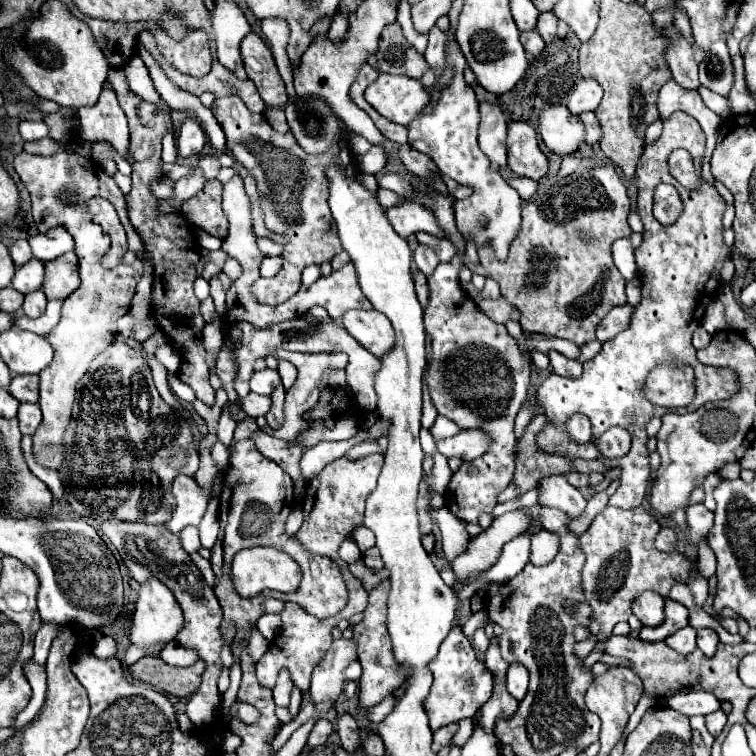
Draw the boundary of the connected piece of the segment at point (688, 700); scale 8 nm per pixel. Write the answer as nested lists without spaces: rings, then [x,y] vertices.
[[[708,691],[678,693],[678,695],[672,695],[672,697],[666,697],[664,705],[678,711],[678,713],[688,715],[688,717],[708,715],[708,713],[714,713],[716,709],[720,709],[720,701]]]

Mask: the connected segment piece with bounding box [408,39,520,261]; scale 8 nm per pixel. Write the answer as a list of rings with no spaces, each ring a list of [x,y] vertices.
[[[448,39],[446,43],[448,55],[446,55],[446,67],[454,69],[454,79],[448,83],[448,87],[442,91],[438,105],[430,115],[418,115],[408,125],[408,143],[420,151],[426,153],[438,169],[452,177],[460,185],[468,185],[474,189],[472,197],[466,197],[462,201],[454,201],[454,219],[458,225],[458,231],[464,233],[464,237],[474,237],[476,245],[490,243],[496,251],[496,257],[504,261],[508,255],[508,245],[512,243],[512,237],[516,237],[520,229],[520,197],[518,191],[512,189],[500,173],[488,173],[490,161],[478,147],[478,101],[470,85],[466,85],[462,71],[466,67],[464,55],[460,53],[460,47]]]

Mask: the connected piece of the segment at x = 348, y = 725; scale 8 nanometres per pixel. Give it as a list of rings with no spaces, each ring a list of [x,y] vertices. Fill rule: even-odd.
[[[340,715],[338,721],[336,721],[336,729],[338,729],[338,735],[342,739],[342,747],[346,753],[356,753],[360,749],[360,729],[356,725],[356,721],[350,717],[350,715]]]

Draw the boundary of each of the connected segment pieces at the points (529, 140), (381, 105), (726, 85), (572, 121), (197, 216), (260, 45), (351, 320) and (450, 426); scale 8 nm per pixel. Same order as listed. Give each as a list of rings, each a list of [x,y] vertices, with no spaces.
[[[524,121],[508,123],[508,167],[528,179],[542,179],[548,169],[546,155],[538,147],[534,129]]]
[[[380,73],[366,89],[364,99],[388,121],[408,125],[430,103],[430,93],[416,79]]]
[[[724,41],[712,43],[712,49],[704,55],[700,63],[700,83],[722,97],[730,95],[734,85],[734,67]]]
[[[550,105],[542,109],[538,129],[546,149],[562,159],[576,153],[586,135],[580,117],[568,113],[564,105]]]
[[[212,179],[204,185],[204,189],[182,203],[182,215],[202,227],[206,233],[224,239],[228,235],[228,221],[222,211],[222,183],[218,179]]]
[[[248,33],[242,41],[242,61],[248,77],[254,81],[260,97],[270,107],[280,107],[288,101],[284,81],[276,69],[272,51],[268,45],[256,35]]]
[[[374,309],[348,311],[342,317],[342,325],[360,345],[364,345],[376,357],[384,357],[396,343],[396,335],[390,321]]]
[[[442,415],[436,417],[436,421],[434,421],[432,429],[430,429],[430,433],[432,433],[434,439],[446,439],[446,437],[452,437],[452,435],[456,435],[460,431],[462,431],[462,427],[458,427],[452,419],[442,417]]]

